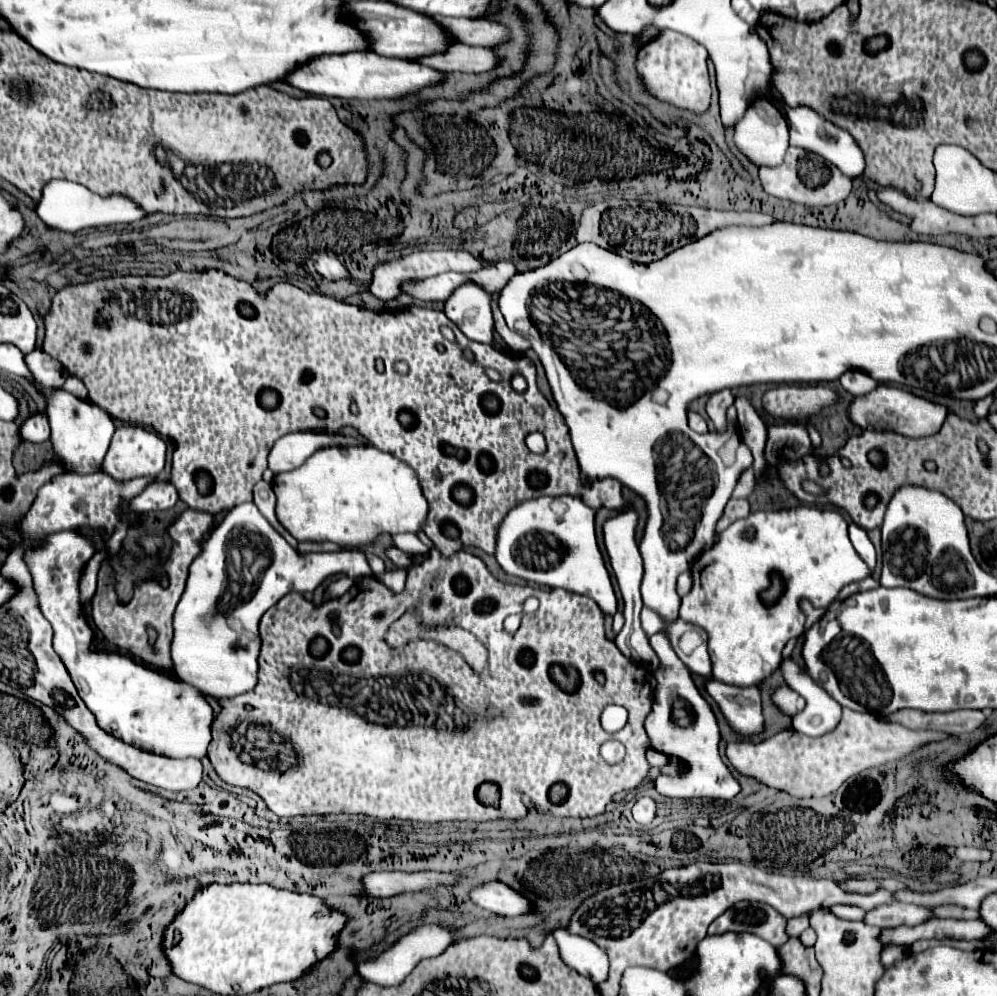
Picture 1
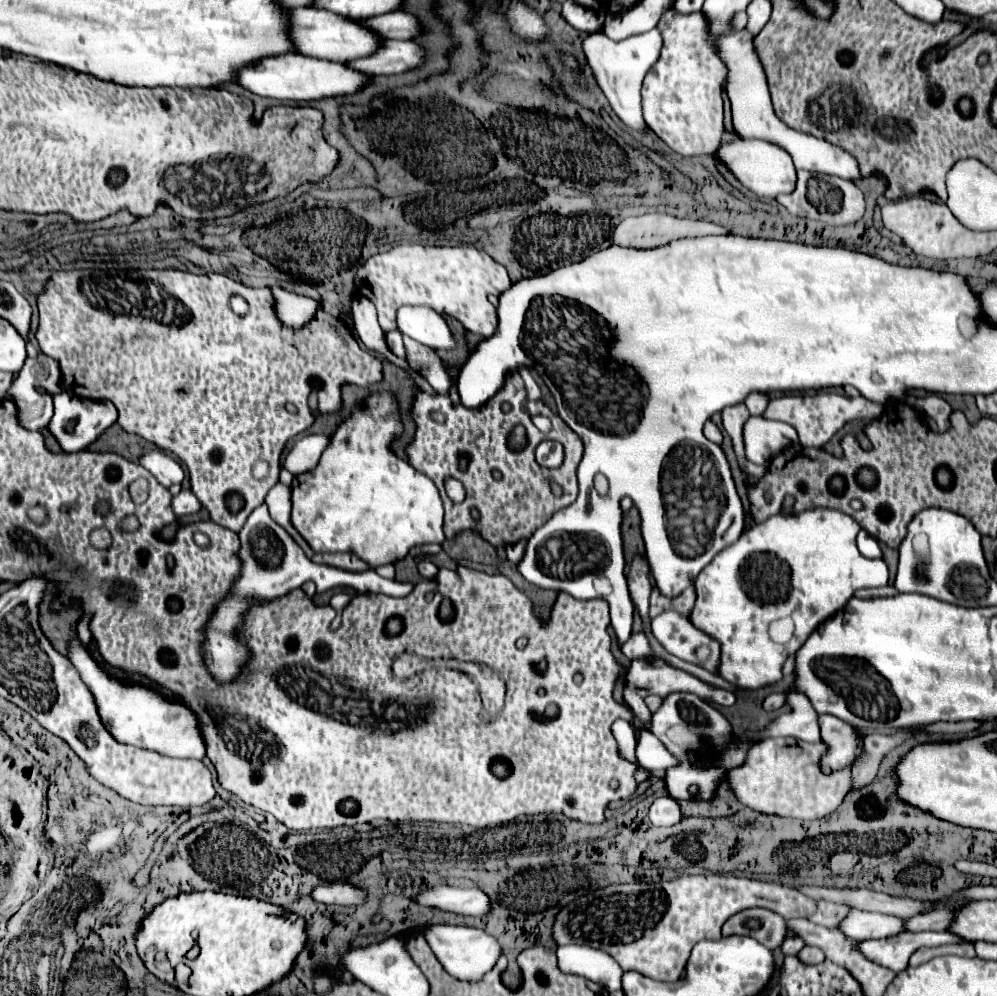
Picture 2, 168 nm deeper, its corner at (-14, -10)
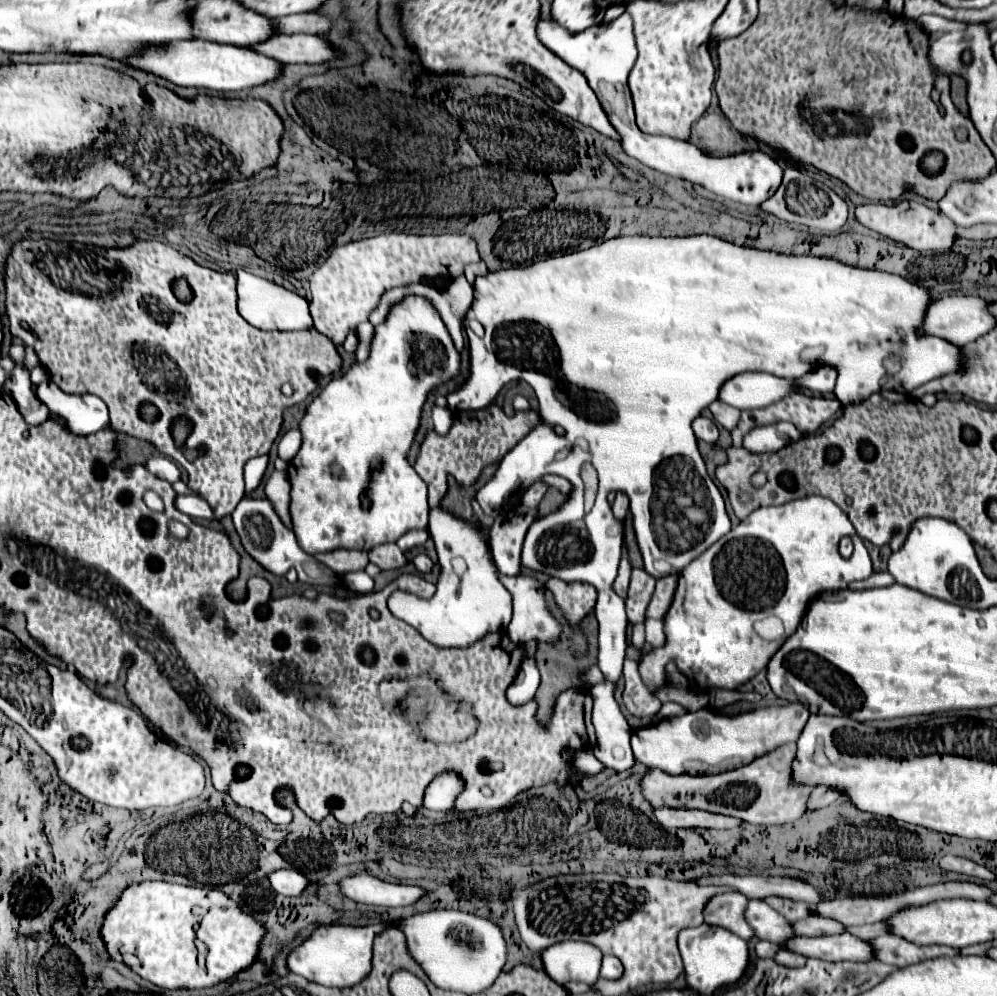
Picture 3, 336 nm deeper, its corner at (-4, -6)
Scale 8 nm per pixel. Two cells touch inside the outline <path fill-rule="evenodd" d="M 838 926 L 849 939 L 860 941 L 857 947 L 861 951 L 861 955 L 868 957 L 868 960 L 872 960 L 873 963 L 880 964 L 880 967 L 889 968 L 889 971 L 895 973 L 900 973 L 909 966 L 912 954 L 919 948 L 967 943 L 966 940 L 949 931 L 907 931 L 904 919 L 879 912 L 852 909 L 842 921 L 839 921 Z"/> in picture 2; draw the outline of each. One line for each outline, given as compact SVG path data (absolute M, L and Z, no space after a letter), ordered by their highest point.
M856 909L845 915L838 926L849 939L859 941L881 939L907 931L905 920L898 916Z
M904 931L895 936L860 941L857 947L868 960L900 973L909 966L912 954L919 948L964 943L967 941L949 931Z

